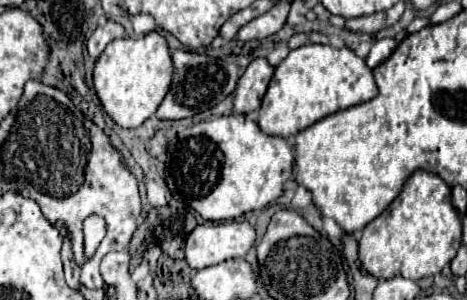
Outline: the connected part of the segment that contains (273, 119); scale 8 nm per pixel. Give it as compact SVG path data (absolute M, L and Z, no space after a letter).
M303 45L275 67L275 75L263 97L259 127L267 135L289 137L311 127L313 123L341 109L371 101L377 95L371 69L348 47L333 49L329 45Z

